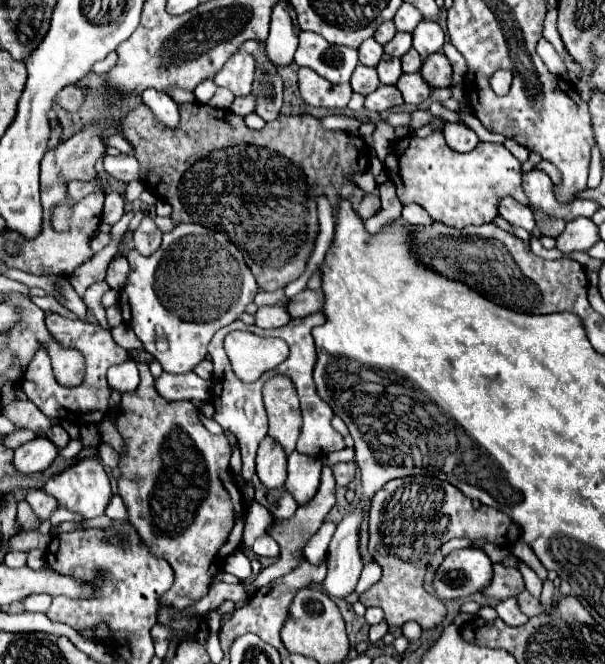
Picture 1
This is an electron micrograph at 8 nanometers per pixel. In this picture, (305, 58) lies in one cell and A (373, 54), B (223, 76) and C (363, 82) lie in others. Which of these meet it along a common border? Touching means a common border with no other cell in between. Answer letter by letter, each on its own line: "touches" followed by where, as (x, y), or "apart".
A: touches (358, 55)
B: apart
C: touches (353, 72)

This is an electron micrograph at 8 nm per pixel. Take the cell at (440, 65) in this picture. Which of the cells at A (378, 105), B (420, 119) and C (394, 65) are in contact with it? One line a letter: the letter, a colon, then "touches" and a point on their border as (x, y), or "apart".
A: apart
B: apart
C: apart

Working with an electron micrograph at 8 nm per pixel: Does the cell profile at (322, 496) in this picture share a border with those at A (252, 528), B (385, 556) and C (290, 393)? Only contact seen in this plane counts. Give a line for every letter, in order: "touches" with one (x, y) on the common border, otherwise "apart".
A: touches (271, 526)
B: apart
C: apart

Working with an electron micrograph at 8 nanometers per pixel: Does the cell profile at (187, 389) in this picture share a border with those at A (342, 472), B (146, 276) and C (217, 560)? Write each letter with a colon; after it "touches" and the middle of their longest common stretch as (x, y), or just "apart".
A: apart
B: touches (177, 373)
C: touches (169, 400)

